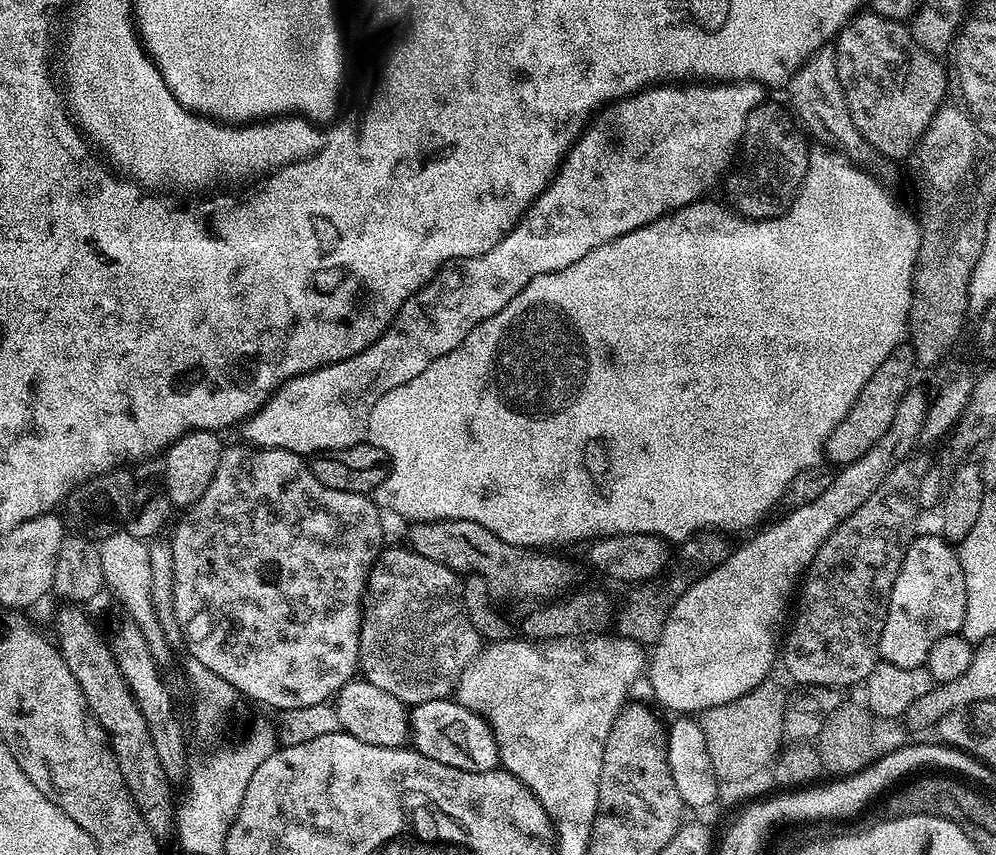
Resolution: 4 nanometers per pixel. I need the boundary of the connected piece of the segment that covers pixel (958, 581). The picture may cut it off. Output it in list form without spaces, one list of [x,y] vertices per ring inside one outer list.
[[[917,535],[908,543],[906,558],[902,558],[902,570],[898,570],[898,578],[892,587],[888,599],[886,622],[882,626],[880,639],[880,660],[885,664],[922,668],[927,665],[930,646],[938,642],[938,638],[957,635],[963,629],[966,614],[966,578],[962,574],[960,557],[957,549],[943,535]]]

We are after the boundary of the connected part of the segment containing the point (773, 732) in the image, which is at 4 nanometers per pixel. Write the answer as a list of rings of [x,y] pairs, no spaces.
[[[762,683],[754,690],[734,698],[734,702],[726,702],[699,713],[700,729],[706,738],[706,751],[710,753],[710,762],[717,777],[724,772],[724,758],[736,758],[736,752],[752,750],[752,746],[766,746],[766,736],[777,736],[781,741],[784,740],[782,714],[786,692],[772,683]]]

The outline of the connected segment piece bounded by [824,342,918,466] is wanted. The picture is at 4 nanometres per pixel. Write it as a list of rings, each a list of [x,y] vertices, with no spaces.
[[[908,342],[902,343],[893,350],[890,358],[886,358],[886,362],[882,362],[882,366],[878,366],[878,370],[874,370],[874,374],[870,374],[870,382],[862,386],[846,418],[842,418],[842,422],[838,422],[834,430],[830,430],[824,443],[824,456],[829,460],[829,465],[852,464],[858,458],[862,458],[862,454],[866,454],[866,450],[870,450],[870,446],[874,446],[874,442],[882,438],[882,434],[886,434],[886,426],[890,426],[894,410],[898,410],[898,402],[902,402],[908,389],[913,387],[912,375],[915,372],[918,372],[918,365],[912,345]]]

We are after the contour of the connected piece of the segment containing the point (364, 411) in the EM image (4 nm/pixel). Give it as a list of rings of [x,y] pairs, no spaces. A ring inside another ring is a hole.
[[[753,80],[716,82],[711,86],[653,86],[642,92],[637,92],[634,96],[629,96],[607,105],[587,125],[586,131],[581,135],[580,139],[573,144],[567,156],[564,157],[564,163],[561,164],[560,171],[552,177],[552,182],[548,185],[547,190],[528,207],[527,212],[524,213],[520,221],[504,235],[502,242],[498,242],[498,246],[494,246],[494,250],[482,252],[474,258],[466,258],[465,260],[458,260],[444,265],[430,283],[417,290],[402,306],[402,310],[398,310],[398,314],[392,319],[391,326],[369,348],[354,354],[354,358],[346,358],[342,362],[327,364],[324,368],[315,368],[312,372],[295,376],[287,380],[285,384],[281,384],[268,397],[267,403],[255,415],[248,417],[244,421],[242,425],[242,431],[244,431],[243,439],[251,442],[257,448],[285,448],[305,458],[311,457],[313,454],[329,452],[330,450],[342,450],[355,444],[365,443],[368,427],[370,426],[370,414],[378,406],[378,398],[382,398],[382,394],[390,394],[390,390],[402,386],[402,382],[410,382],[410,378],[418,378],[418,374],[422,374],[422,370],[426,370],[426,366],[430,366],[430,362],[450,354],[450,350],[461,347],[464,340],[471,335],[479,324],[494,318],[494,314],[501,312],[526,285],[534,282],[534,278],[538,278],[542,274],[566,270],[566,266],[574,266],[574,262],[578,262],[578,258],[586,258],[586,254],[590,254],[590,250],[598,250],[598,246],[606,246],[606,242],[614,242],[614,238],[622,238],[622,234],[630,234],[630,230],[638,230],[642,226],[654,222],[659,216],[666,215],[667,212],[676,212],[682,206],[697,203],[703,197],[700,195],[707,188],[714,187],[716,179],[718,179],[718,184],[721,177],[729,171],[730,165],[733,163],[734,157],[737,155],[744,139],[746,118],[759,104],[765,103],[766,96],[764,96],[764,92],[766,92],[765,85],[756,84]]]

